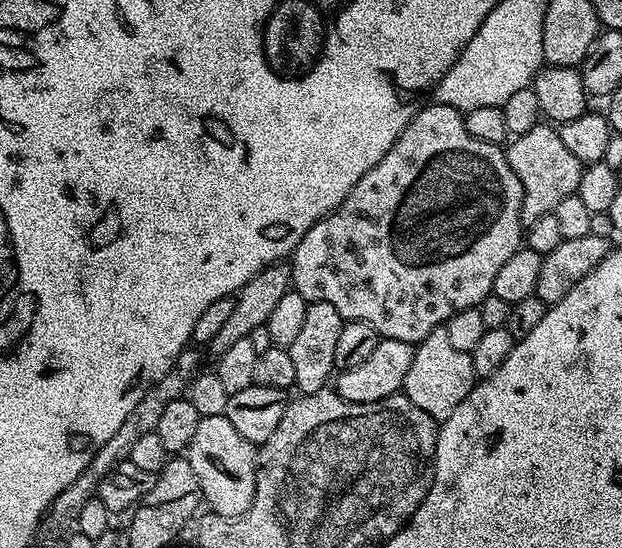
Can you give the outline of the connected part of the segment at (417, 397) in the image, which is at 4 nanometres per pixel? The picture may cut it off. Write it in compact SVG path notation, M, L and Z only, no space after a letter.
M440 327L429 331L429 335L425 335L425 339L415 345L413 364L405 375L401 392L404 397L417 403L417 407L421 407L425 415L442 423L449 419L449 415L453 415L453 411L457 411L457 407L461 407L461 403L476 384L471 355L465 351L457 351L457 347L453 347L453 342L449 339L449 331Z

